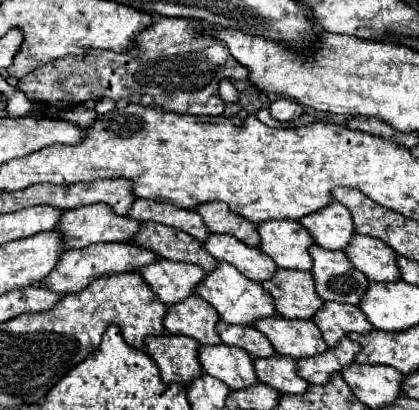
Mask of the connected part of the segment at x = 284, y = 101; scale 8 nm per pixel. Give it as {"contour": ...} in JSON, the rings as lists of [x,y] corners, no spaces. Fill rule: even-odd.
{"contour":[[[280,98],[270,104],[270,114],[276,120],[296,120],[302,112],[302,106],[298,106],[298,102],[290,102],[288,98]]]}

